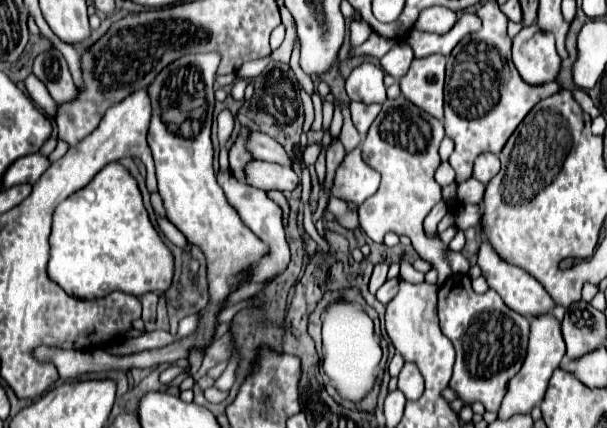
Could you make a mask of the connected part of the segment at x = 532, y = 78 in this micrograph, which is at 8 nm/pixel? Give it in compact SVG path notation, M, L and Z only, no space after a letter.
M537 24L523 26L523 30L513 38L513 62L521 78L531 86L543 86L547 82L553 82L561 72L561 56L557 54L553 34L539 30Z

